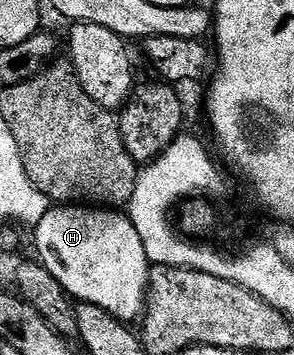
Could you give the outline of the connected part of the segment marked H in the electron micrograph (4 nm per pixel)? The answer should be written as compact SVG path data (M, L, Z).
M56 205L50 207L41 222L34 225L35 246L40 263L46 266L57 282L72 299L80 303L97 305L126 324L143 314L147 289L150 285L150 269L145 248L138 237L137 228L130 217L116 209L99 206Z

